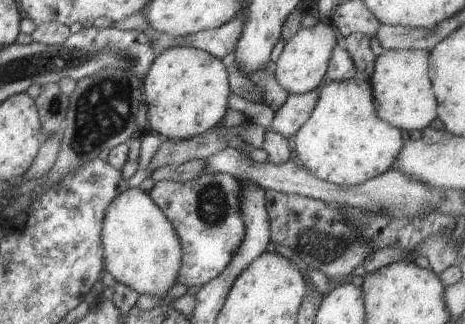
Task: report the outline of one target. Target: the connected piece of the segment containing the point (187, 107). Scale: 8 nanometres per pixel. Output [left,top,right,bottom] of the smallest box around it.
[141,47,230,140]

